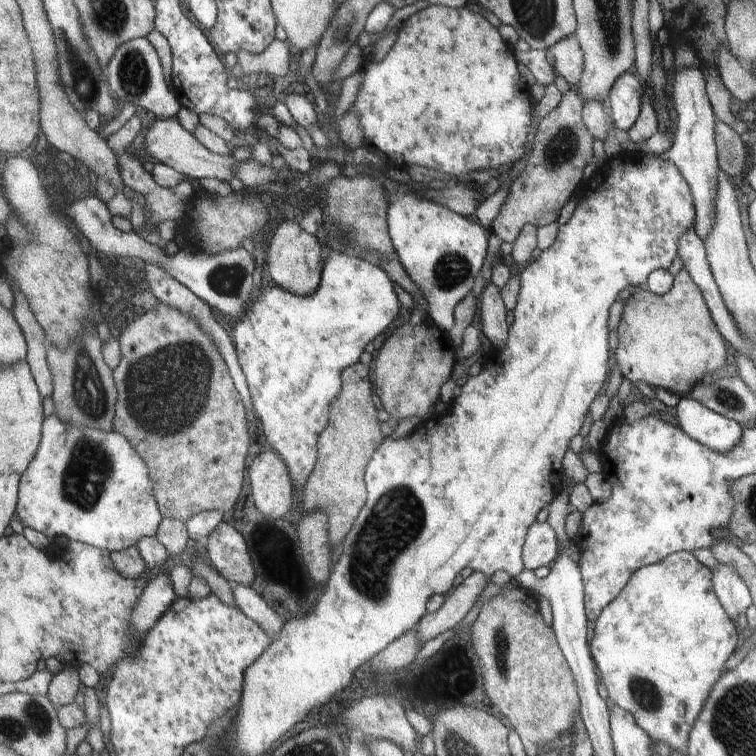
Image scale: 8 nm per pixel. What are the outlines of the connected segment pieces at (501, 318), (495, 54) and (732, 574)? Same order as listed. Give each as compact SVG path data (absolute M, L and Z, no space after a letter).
M495 282L482 292L479 319L487 338L498 348L505 351L509 343L511 326L508 324L508 310L503 289Z
M432 5L422 11L412 15L403 25L399 32L399 39L390 54L379 63L376 59L369 59L364 66L372 63L363 76L363 84L359 90L357 99L347 112L354 112L359 119L365 134L363 147L378 153L386 162L388 168L408 169L410 166L426 166L428 169L440 171L442 175L466 176L470 172L480 172L480 170L490 170L490 168L500 168L524 158L524 144L528 138L530 130L530 90L524 84L524 78L520 74L518 62L514 58L515 49L513 45L502 38L498 27L494 26L488 18L482 14L473 12L466 7L456 8L444 5Z
M719 565L712 571L714 590L722 608L736 622L740 614L753 604L750 591L744 581L738 576L735 568L728 565Z

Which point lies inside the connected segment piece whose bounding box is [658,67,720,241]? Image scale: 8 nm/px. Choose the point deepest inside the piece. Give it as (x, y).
(694, 150)

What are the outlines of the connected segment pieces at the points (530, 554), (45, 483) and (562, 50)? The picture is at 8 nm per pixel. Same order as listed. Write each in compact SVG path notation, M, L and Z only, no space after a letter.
M548 521L532 523L524 547L524 564L531 571L550 566L558 558L558 540Z
M58 413L47 417L44 438L36 460L24 473L17 512L25 527L32 527L50 538L63 536L109 551L138 547L146 537L158 537L165 516L155 493L151 468L127 436L118 431L106 432L92 427L72 429Z
M570 35L559 40L549 51L554 56L555 72L569 85L578 84L583 73L584 53L576 36Z

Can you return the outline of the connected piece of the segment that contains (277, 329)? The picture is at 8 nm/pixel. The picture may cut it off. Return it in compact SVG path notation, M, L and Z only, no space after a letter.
M332 248L329 253L326 271L323 274L323 284L314 295L302 296L295 292L290 292L290 290L278 284L274 286L265 284L258 292L258 298L251 304L248 315L242 320L242 327L237 329L237 349L253 394L255 410L263 421L266 446L276 450L287 461L288 466L291 468L292 478L295 480L295 486L304 488L319 463L319 440L324 430L331 423L332 405L339 399L344 390L344 371L360 362L360 358L362 358L364 350L368 348L368 344L374 338L382 336L392 326L392 322L398 318L398 315L407 316L406 310L400 301L400 296L398 296L398 292L396 292L396 288L392 284L393 281L389 272L386 272L383 266L372 264L371 261L365 258L352 256L348 251L344 252L341 248Z

